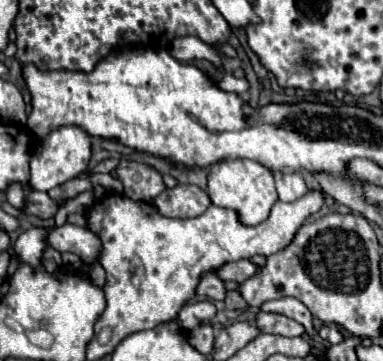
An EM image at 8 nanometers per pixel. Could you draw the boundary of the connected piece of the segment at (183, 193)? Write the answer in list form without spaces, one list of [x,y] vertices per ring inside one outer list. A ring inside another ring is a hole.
[[[180,184],[166,188],[160,196],[154,198],[154,206],[162,216],[168,218],[194,218],[202,214],[212,200],[204,190],[194,184]]]

